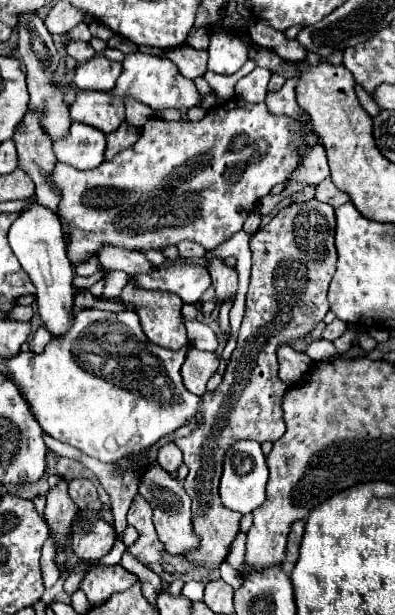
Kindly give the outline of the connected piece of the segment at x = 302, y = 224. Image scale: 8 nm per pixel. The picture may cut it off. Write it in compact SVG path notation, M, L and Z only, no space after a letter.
M309 200L301 204L291 204L279 210L273 220L259 228L251 236L251 252L253 252L253 268L251 268L251 284L247 290L247 304L243 324L239 328L237 346L229 358L229 364L223 374L223 382L213 392L203 394L203 404L199 416L187 426L179 428L175 436L162 438L147 449L130 456L133 468L125 474L115 474L111 464L103 464L87 454L71 448L63 442L51 440L44 433L43 439L55 454L81 462L89 468L105 488L111 500L111 510L115 518L115 530L122 540L123 530L127 526L127 510L137 494L137 478L141 476L141 468L145 464L156 462L158 449L166 440L177 444L185 456L185 464L189 466L189 474L183 480L183 488L193 500L193 532L199 538L199 546L183 554L183 558L195 568L217 570L221 562L227 558L229 546L239 532L239 512L231 512L223 508L219 500L219 478L223 470L223 456L227 448L237 438L251 438L257 442L277 442L285 434L283 408L281 400L285 396L287 386L279 378L279 360L277 348L283 344L293 344L305 338L327 314L327 286L335 274L337 264L337 248L335 248L335 210L329 204L319 200Z

